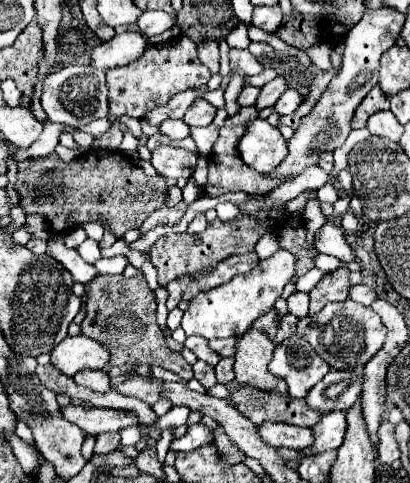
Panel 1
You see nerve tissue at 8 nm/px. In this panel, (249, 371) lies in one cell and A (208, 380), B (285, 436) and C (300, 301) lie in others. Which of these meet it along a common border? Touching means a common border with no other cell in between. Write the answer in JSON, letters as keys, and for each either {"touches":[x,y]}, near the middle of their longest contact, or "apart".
{"A":"apart","B":"apart","C":"apart"}

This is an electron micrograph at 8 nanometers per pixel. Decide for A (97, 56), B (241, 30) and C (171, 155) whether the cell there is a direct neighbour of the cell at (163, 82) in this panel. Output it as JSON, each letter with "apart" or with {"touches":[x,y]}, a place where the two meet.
{"A":{"touches":[128,63]},"B":"apart","C":"apart"}

